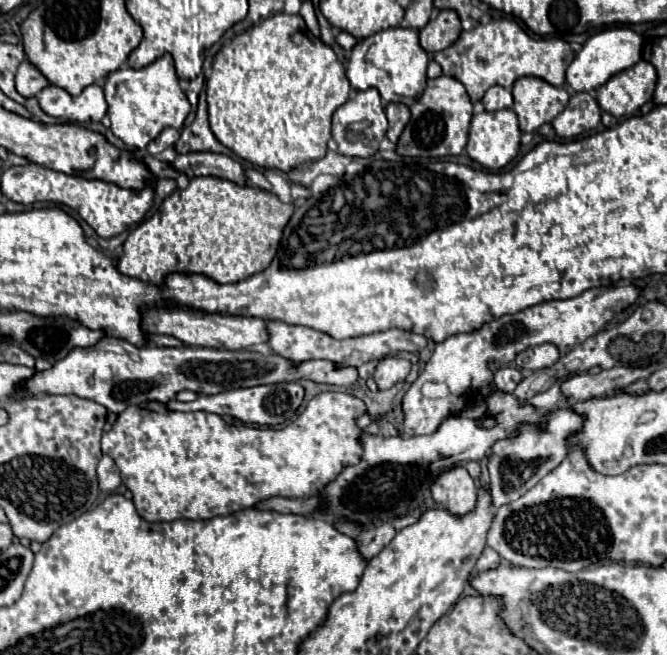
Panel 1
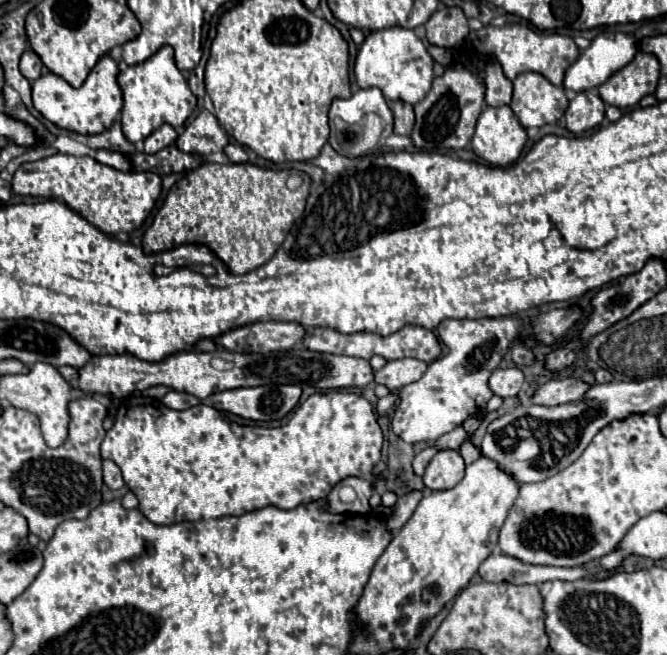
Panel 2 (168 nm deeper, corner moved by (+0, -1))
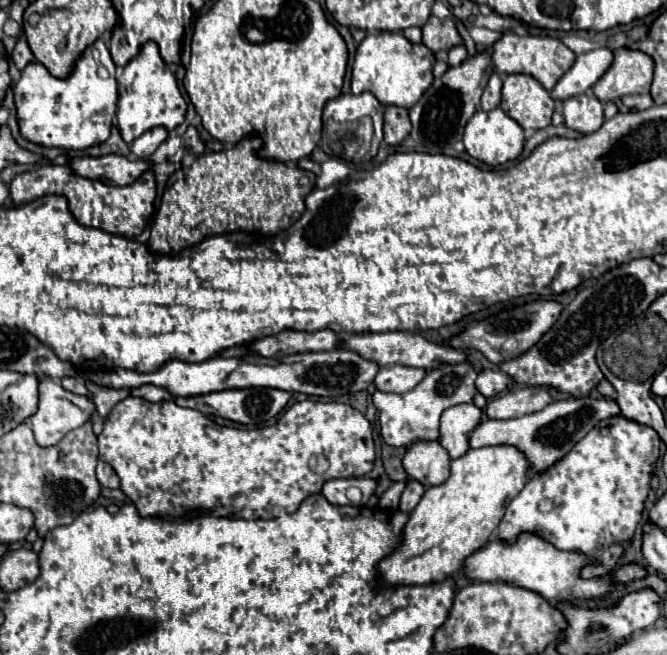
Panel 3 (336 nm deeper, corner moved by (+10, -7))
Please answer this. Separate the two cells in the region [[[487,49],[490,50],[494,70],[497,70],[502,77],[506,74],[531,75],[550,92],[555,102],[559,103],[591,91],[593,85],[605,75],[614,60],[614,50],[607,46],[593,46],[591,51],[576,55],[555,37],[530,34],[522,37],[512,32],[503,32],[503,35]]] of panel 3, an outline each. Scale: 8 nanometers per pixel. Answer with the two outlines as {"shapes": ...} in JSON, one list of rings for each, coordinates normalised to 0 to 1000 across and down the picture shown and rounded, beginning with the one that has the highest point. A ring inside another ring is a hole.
{"shapes":[[[[754,49],[754,53],[730,75],[735,76],[741,107],[753,118],[759,113],[796,115],[823,140],[829,137],[840,118],[856,104],[864,89],[864,82],[832,56],[795,52],[783,56],[768,49]]],[[[910,70],[888,72],[886,78],[864,84],[853,107],[840,118],[825,140],[832,156],[873,145],[888,137],[889,130],[907,115],[919,98],[921,76]]]]}

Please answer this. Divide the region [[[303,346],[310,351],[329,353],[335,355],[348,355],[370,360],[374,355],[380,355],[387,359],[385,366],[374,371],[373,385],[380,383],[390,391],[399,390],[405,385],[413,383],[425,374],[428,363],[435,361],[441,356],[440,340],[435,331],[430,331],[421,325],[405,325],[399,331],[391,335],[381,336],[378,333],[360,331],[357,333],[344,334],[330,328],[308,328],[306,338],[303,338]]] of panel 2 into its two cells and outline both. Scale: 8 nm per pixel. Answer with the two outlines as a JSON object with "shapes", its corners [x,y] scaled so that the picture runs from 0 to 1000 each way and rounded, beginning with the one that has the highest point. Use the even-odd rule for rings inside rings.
{"shapes":[[[[607,496],[598,505],[586,508],[586,511],[571,513],[567,508],[552,505],[540,505],[535,508],[516,510],[504,502],[495,501],[462,501],[459,504],[459,516],[454,516],[454,528],[465,536],[478,539],[493,539],[502,542],[522,542],[555,550],[561,542],[570,542],[580,548],[579,551],[591,551],[604,547],[621,547],[637,554],[646,554],[661,544],[660,519],[652,505],[645,505],[631,496]]],[[[621,547],[580,551],[577,559],[561,566],[559,588],[570,585],[585,597],[598,595],[598,592],[631,579],[640,559],[642,556],[637,551]]]]}

